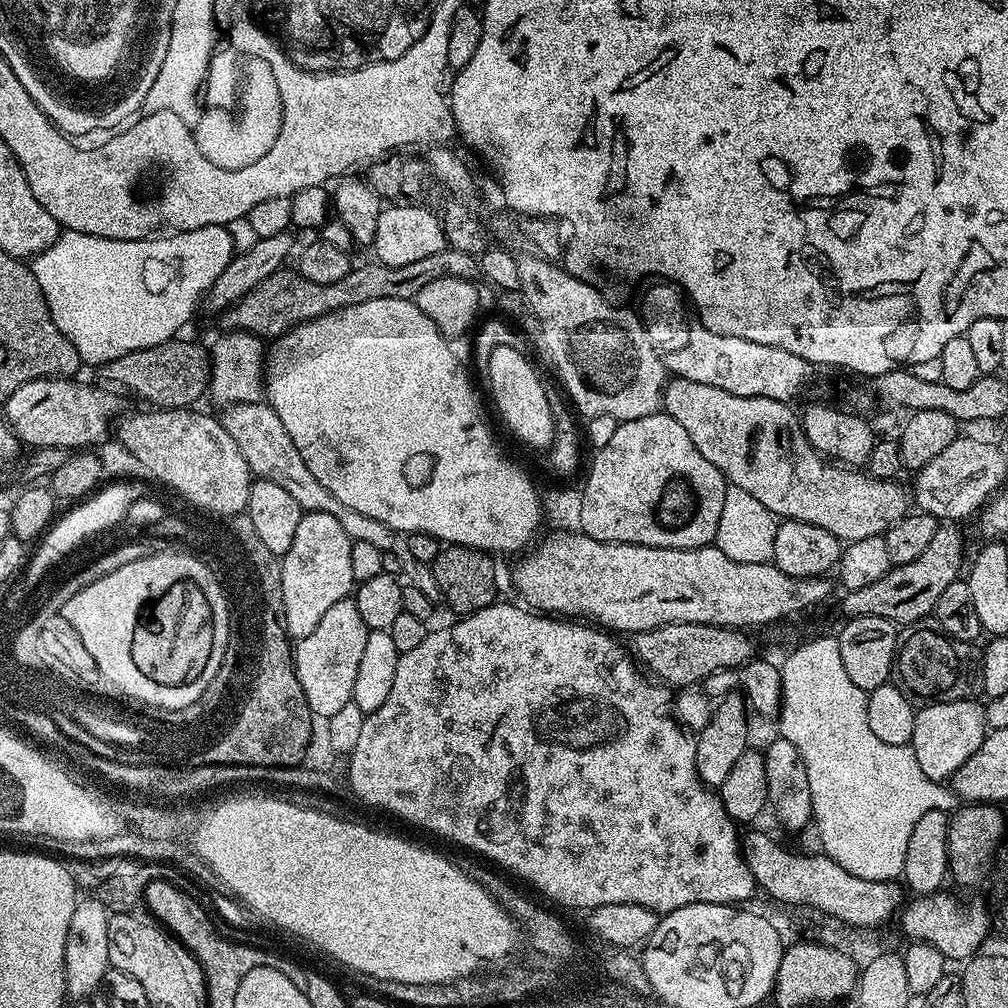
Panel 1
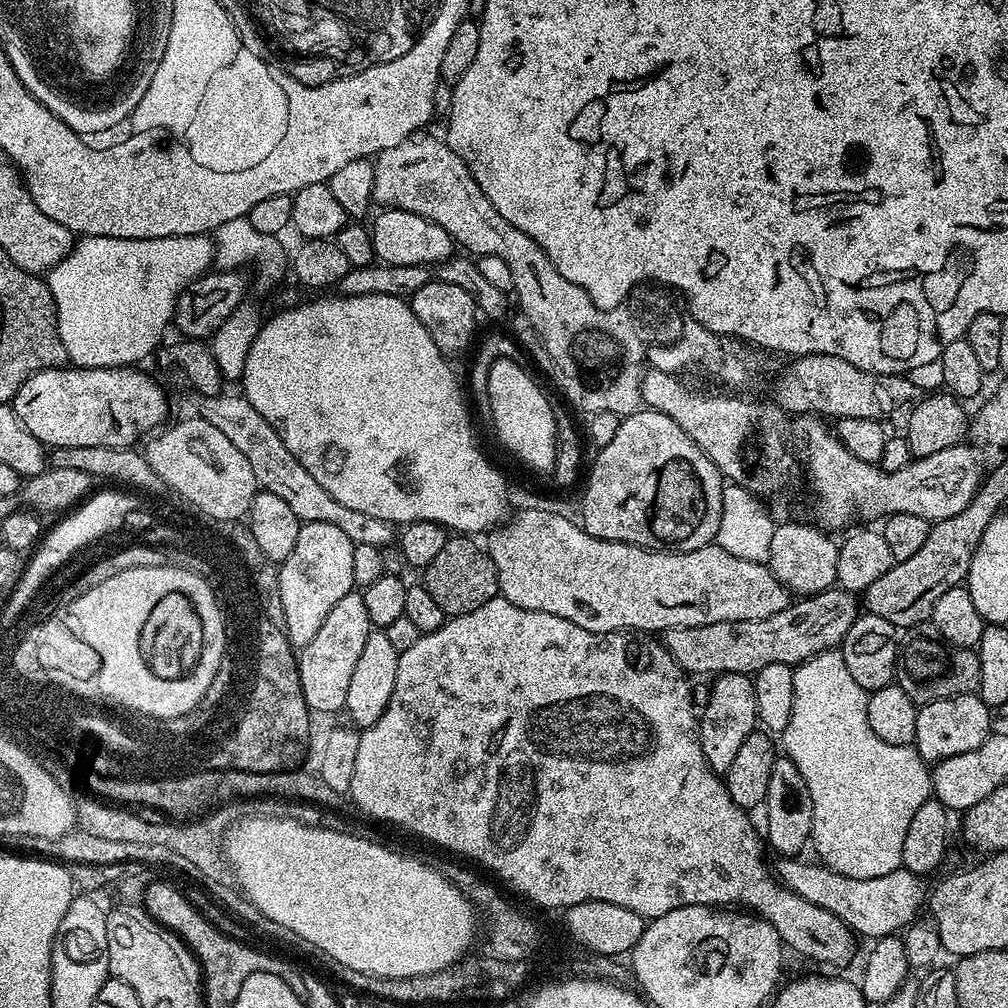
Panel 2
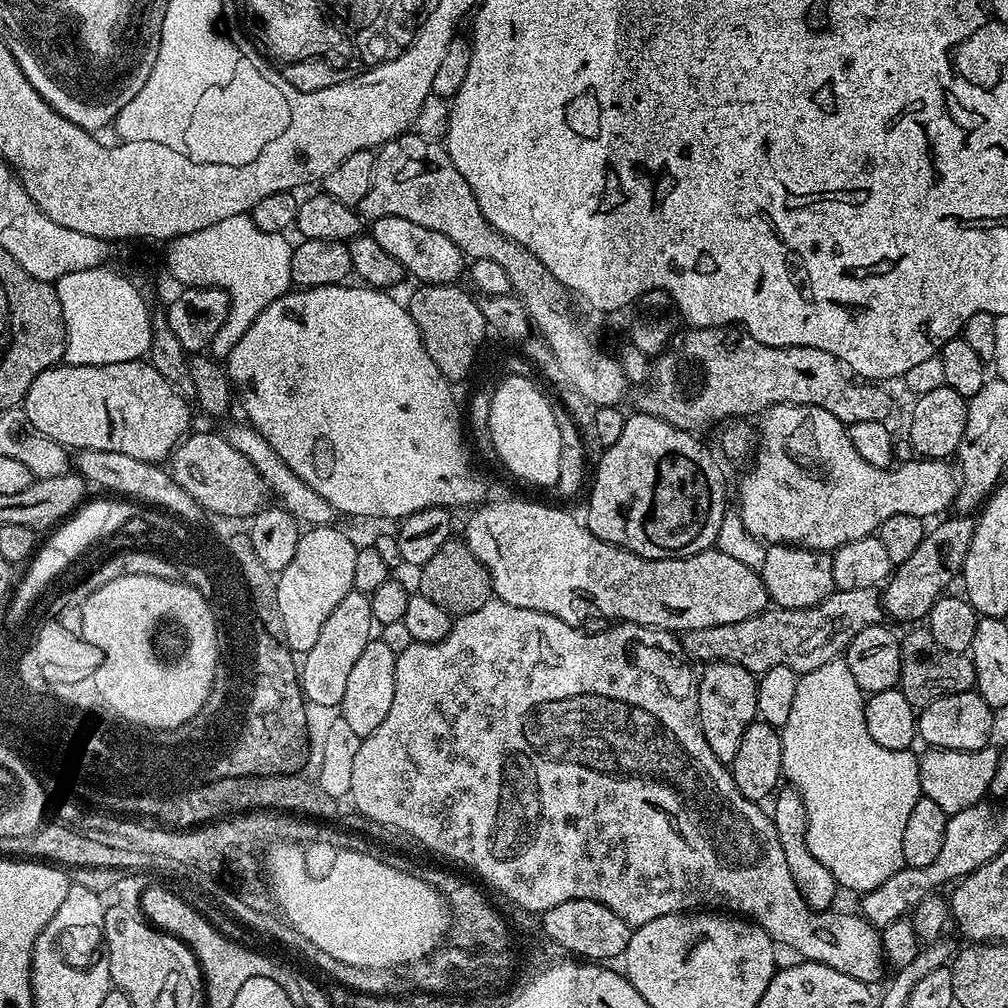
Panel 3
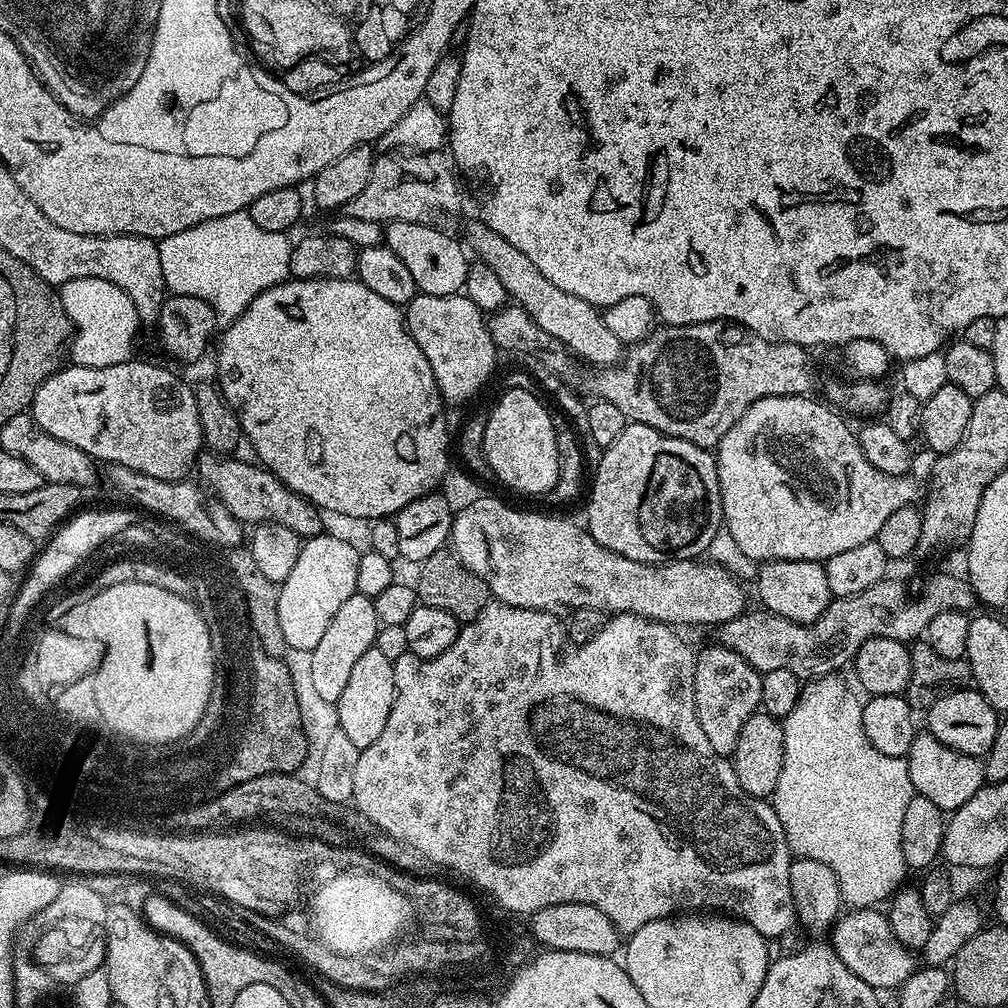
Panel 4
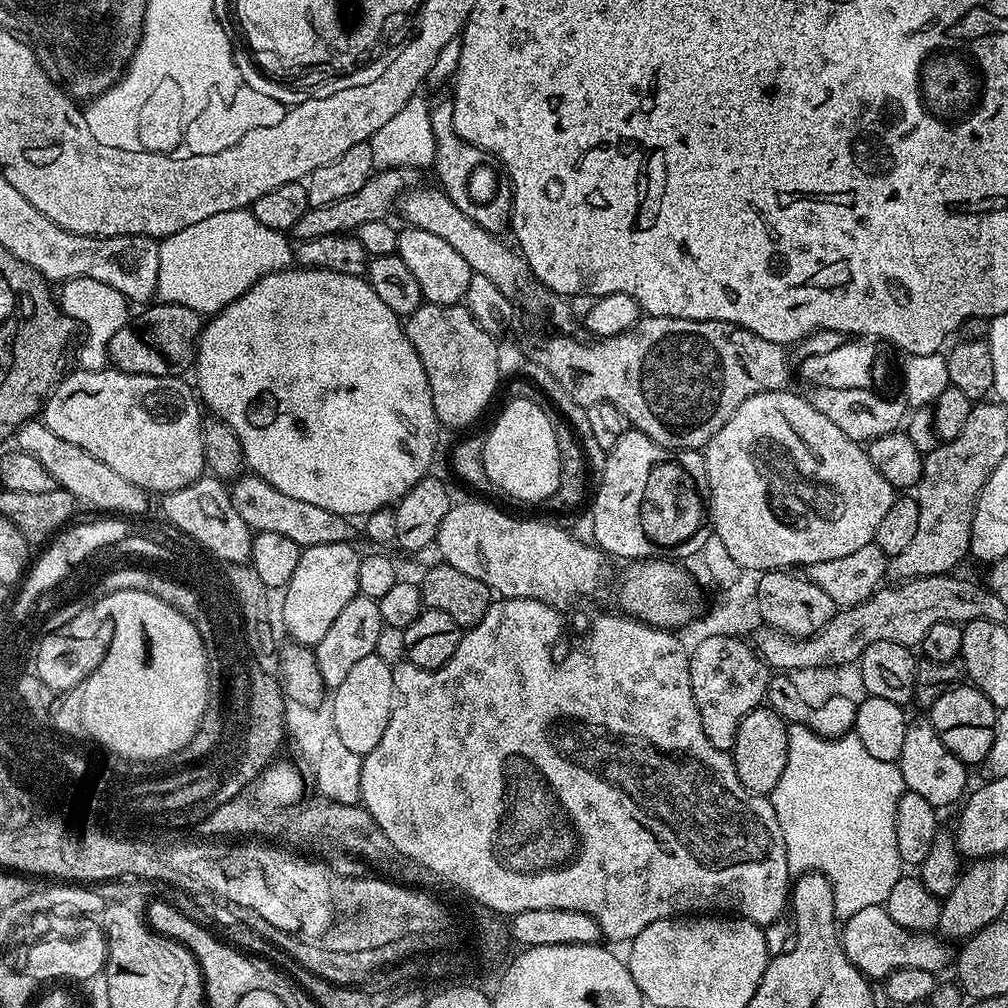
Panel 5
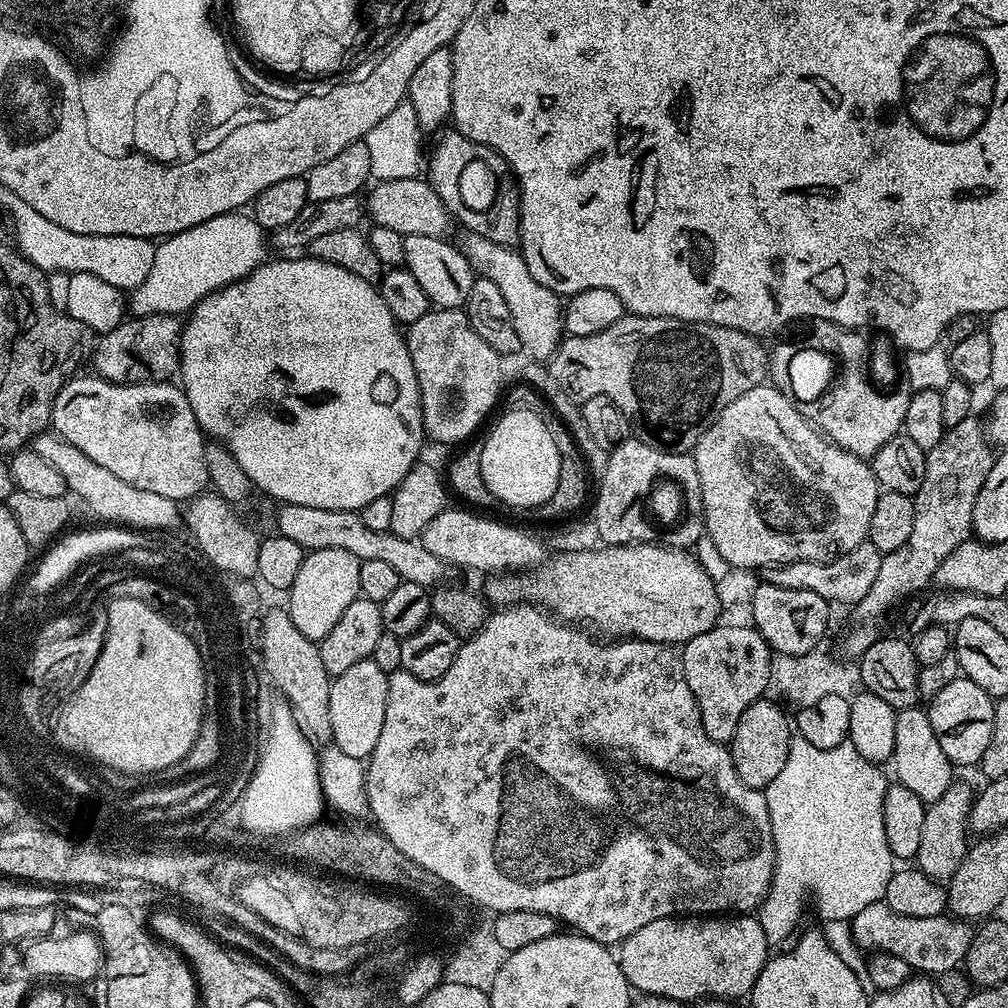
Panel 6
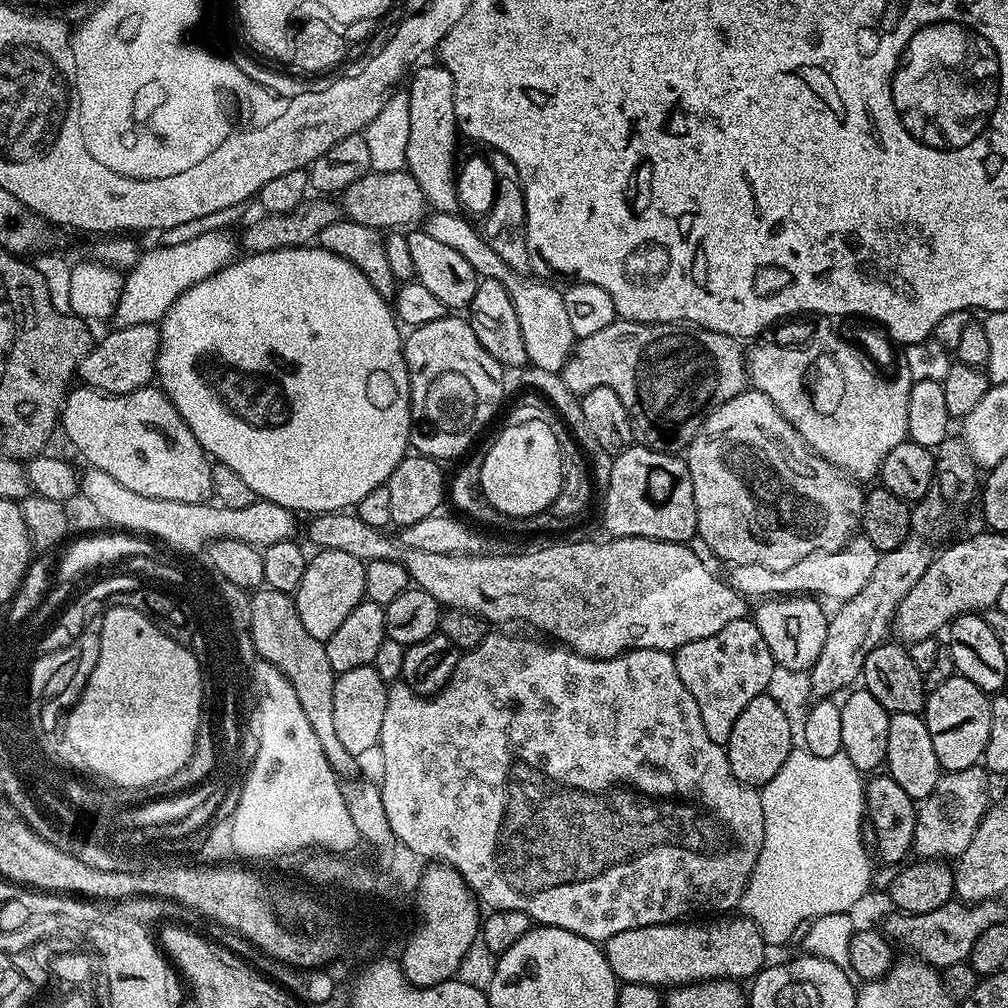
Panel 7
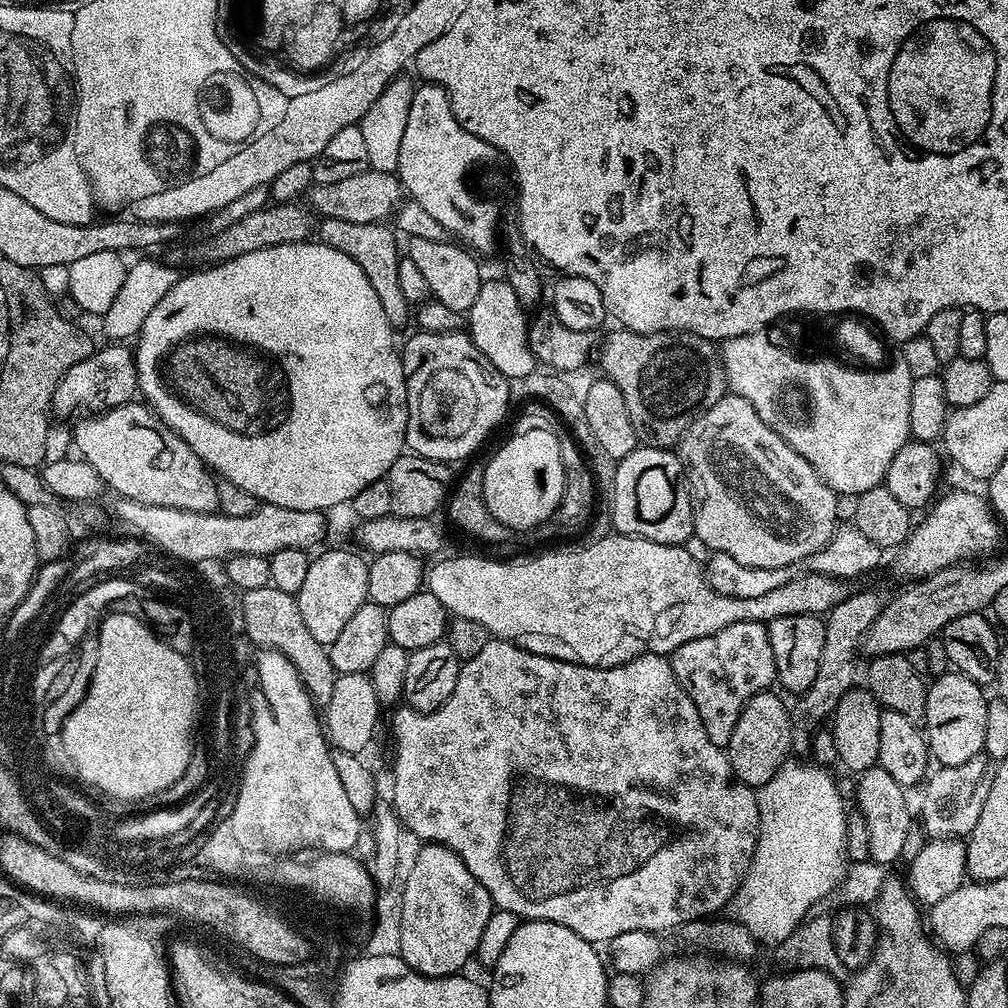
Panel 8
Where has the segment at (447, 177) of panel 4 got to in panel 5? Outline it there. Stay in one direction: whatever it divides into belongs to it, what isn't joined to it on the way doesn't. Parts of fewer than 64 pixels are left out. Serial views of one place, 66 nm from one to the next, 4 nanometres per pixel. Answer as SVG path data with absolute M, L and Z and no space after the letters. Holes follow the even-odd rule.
M385 168L383 170L377 171L375 174L373 174L372 177L366 182L366 186L362 186L362 190L358 190L358 194L350 194L350 198L342 198L338 202L330 202L330 206L318 206L317 208L308 208L306 210L306 214L302 214L302 218L298 218L298 222L295 224L295 226L292 228L291 235L295 237L297 241L302 240L309 240L310 238L322 238L322 234L338 234L339 232L345 233L345 234L352 234L355 233L357 228L360 228L362 226L362 222L374 222L375 220L382 220L385 219L389 214L388 211L393 211L394 205L399 201L400 197L404 195L405 192L408 191L409 188L417 187L418 180L416 180L416 176L418 176L417 169L415 168Z

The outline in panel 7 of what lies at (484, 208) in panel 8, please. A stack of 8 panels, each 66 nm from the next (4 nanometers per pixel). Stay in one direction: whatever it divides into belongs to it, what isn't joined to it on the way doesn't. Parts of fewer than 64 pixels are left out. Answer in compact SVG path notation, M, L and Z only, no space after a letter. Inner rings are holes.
M439 62L419 68L411 73L412 81L410 76L407 81L409 84L406 84L410 102L410 142L406 142L408 151L406 171L416 179L418 186L424 191L425 201L435 211L455 212L458 208L456 200L458 129L454 114L454 78L450 78L450 70L446 70Z

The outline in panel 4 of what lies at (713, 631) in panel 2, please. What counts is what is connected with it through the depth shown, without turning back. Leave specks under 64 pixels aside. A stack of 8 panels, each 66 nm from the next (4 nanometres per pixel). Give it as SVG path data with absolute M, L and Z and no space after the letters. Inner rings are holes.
M940 572L921 586L917 596L904 596L903 582L892 579L879 580L874 586L870 586L870 590L862 590L862 594L833 598L826 606L826 610L822 610L818 619L809 624L790 622L790 618L782 618L767 610L745 611L715 629L715 643L734 650L734 654L742 654L742 658L746 658L746 662L750 662L750 666L757 668L761 674L770 670L790 670L790 674L801 678L819 678L839 673L841 671L839 668L844 668L847 664L849 667L855 661L860 647L870 638L894 638L905 642L916 642L923 637L926 626L930 626L930 621L937 614L971 613L972 607L977 607L978 604L974 590L963 575L951 576L948 572Z

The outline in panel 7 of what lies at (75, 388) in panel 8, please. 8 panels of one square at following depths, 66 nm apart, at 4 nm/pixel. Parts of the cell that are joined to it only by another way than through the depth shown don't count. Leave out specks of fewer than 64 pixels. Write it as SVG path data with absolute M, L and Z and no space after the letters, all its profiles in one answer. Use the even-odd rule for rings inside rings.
M156 324L113 327L105 340L97 339L82 358L78 376L87 387L110 396L125 396L139 388L149 387L156 374L156 355L160 352L160 330Z

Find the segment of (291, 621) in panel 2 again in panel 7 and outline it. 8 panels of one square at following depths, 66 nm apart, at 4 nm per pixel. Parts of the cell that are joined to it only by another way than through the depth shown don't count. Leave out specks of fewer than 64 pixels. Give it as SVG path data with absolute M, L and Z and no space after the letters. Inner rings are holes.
M320 550L308 561L306 574L302 574L302 582L294 594L298 618L302 618L302 626L306 626L314 638L326 641L343 620L350 615L350 610L365 599L364 587L366 574L365 561L354 558L354 554L342 554L342 550Z

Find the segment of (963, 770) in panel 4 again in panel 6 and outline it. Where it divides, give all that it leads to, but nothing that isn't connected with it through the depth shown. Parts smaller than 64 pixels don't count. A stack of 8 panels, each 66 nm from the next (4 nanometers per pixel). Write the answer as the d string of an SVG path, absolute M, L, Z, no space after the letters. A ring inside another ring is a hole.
M923 707L902 708L896 713L894 722L894 754L890 768L896 771L895 779L906 790L918 794L925 805L933 804L954 782L954 765L942 754L942 746L938 746L938 738L934 734L934 726L930 726L930 718Z

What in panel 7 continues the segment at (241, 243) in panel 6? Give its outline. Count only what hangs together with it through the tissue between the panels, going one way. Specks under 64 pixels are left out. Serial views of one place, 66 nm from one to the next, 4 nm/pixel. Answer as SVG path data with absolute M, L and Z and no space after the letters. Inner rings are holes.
M212 230L186 242L143 251L140 260L125 275L122 294L113 316L115 327L156 324L182 293L231 264L237 255L236 248L238 252L237 241L235 244L228 233Z

